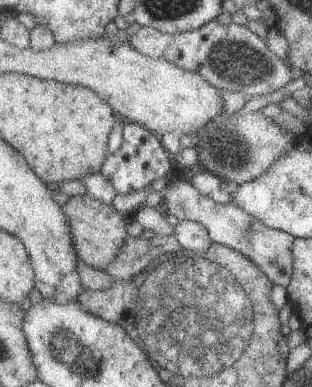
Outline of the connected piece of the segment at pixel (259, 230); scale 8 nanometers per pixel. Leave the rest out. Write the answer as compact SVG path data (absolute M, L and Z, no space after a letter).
M178 171L170 177L166 189L162 191L168 213L173 214L179 222L197 221L205 227L213 242L228 246L240 254L244 254L252 260L273 285L279 285L287 289L292 281L292 242L294 237L264 226L260 220L246 214L240 206L234 203L218 204L208 196L202 196L198 190L189 182L186 172Z

